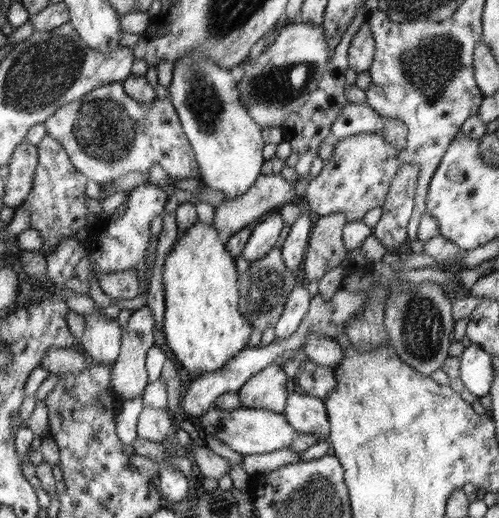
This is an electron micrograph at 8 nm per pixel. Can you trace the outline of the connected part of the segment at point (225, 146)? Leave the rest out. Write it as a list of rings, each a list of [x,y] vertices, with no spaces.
[[[204,54],[187,56],[182,61],[173,62],[174,73],[167,88],[168,98],[199,163],[198,177],[210,189],[223,191],[228,201],[244,195],[262,173],[265,160],[263,129],[241,100],[229,69],[222,69]]]

